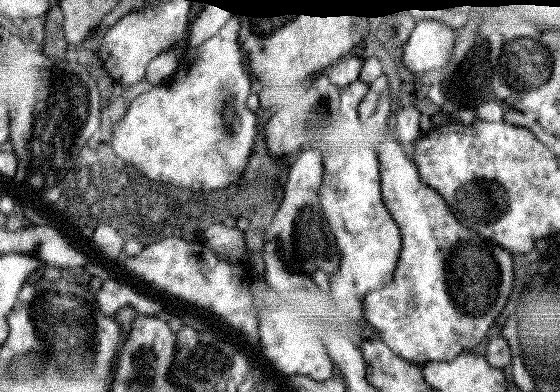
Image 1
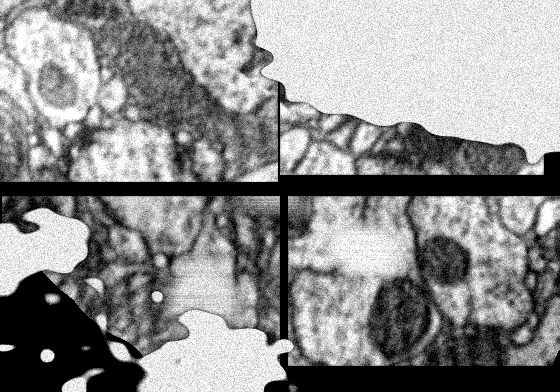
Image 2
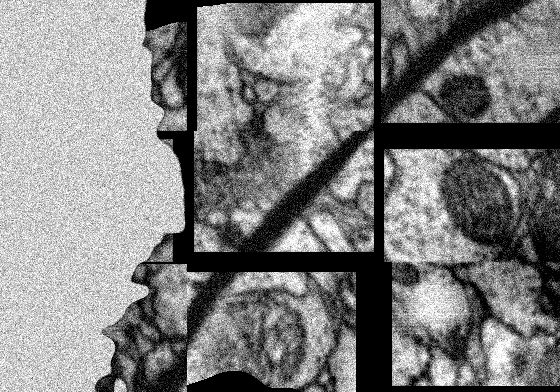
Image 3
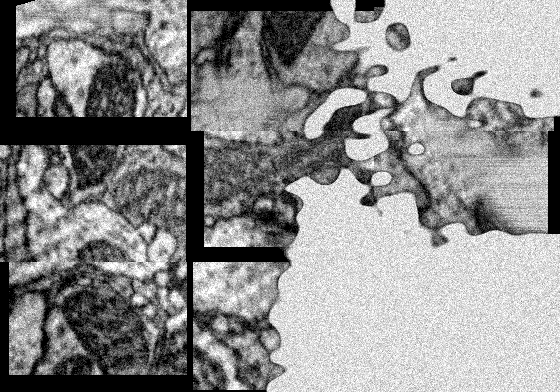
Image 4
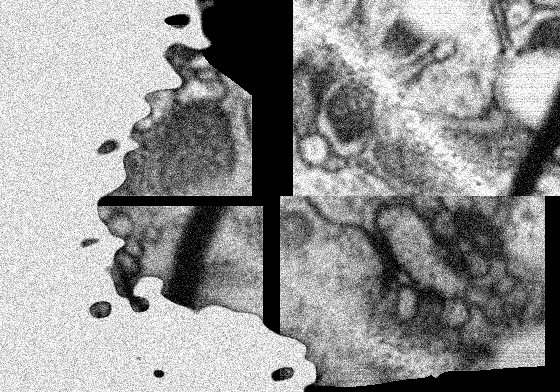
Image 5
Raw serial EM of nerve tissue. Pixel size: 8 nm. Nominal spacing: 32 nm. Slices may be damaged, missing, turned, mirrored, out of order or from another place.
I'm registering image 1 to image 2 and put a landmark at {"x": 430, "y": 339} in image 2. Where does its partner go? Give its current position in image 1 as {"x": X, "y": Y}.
{"x": 511, "y": 278}

